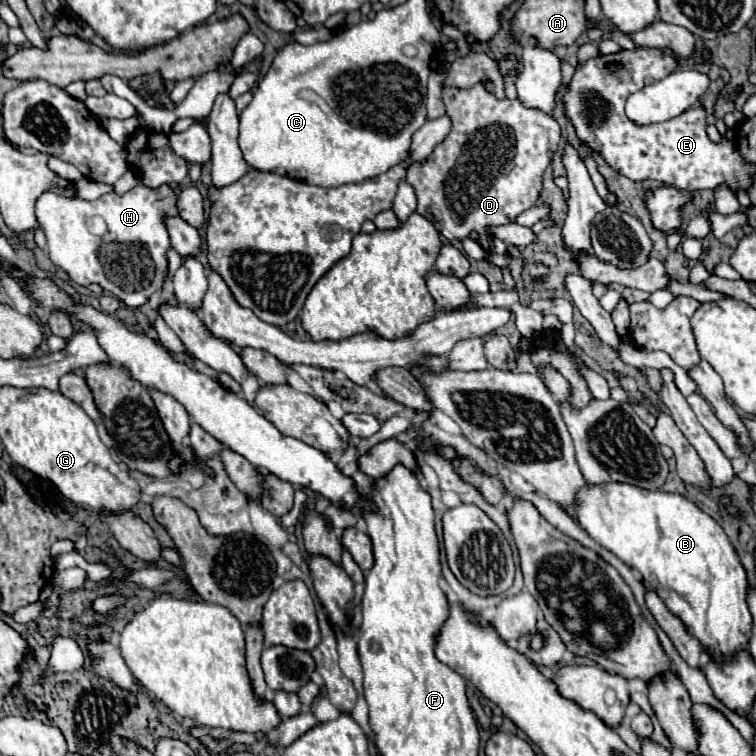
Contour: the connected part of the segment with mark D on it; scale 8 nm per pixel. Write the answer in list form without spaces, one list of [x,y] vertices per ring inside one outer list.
[[[483,82],[467,90],[445,88],[443,102],[453,128],[425,160],[409,166],[407,182],[417,192],[417,212],[431,218],[449,242],[465,240],[475,230],[487,248],[489,226],[513,222],[539,198],[543,172],[559,146],[561,130],[549,114],[527,108],[519,98],[499,100]]]

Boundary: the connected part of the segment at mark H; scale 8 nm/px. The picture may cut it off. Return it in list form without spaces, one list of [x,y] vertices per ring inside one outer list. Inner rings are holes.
[[[135,186],[123,196],[111,192],[91,202],[45,192],[35,202],[35,216],[47,236],[51,262],[63,268],[75,284],[101,284],[107,294],[113,294],[129,308],[139,308],[165,280],[165,252],[171,244],[163,218],[177,216],[175,202],[177,196],[169,186],[157,190]],[[101,250],[103,256],[99,258]]]

